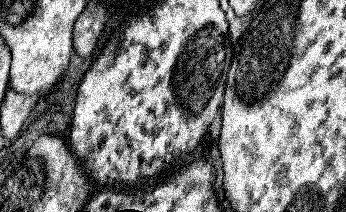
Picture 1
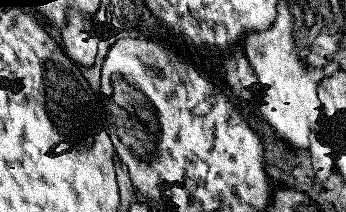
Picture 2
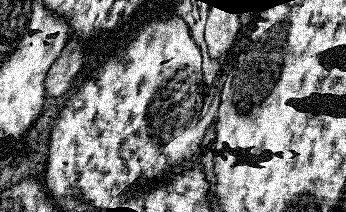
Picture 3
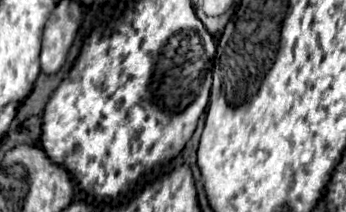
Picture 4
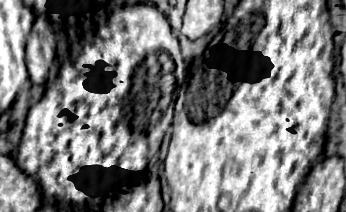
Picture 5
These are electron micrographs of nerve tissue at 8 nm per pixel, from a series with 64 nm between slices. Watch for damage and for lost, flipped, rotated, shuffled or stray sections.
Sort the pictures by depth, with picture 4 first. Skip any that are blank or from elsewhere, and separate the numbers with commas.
4, 5, 1, 3, 2

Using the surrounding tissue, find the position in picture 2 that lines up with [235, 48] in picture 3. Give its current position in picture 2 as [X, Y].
[70, 54]

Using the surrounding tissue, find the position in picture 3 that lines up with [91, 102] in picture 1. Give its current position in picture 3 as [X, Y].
[62, 134]

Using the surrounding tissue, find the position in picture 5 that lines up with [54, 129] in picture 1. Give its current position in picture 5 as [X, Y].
[4, 156]

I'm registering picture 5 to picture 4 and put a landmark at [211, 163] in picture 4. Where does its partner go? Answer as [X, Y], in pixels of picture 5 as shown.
[175, 173]

